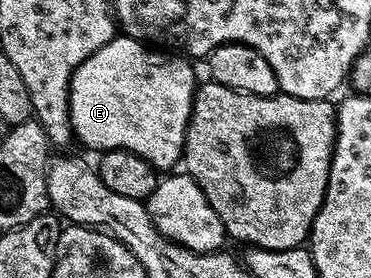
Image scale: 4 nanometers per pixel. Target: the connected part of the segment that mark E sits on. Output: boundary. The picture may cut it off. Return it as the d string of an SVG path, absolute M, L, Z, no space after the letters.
M125 36L114 37L108 44L104 44L96 52L92 52L92 56L88 56L74 70L74 75L69 86L69 122L73 137L77 140L79 138L84 145L91 146L92 149L98 150L97 152L127 150L143 158L148 165L153 166L159 172L173 171L182 161L182 146L186 142L186 129L188 128L188 120L190 119L190 109L194 103L196 81L194 82L194 70L189 64L191 65L185 57L171 56L169 53L159 52L157 49L151 48L147 43L140 42L136 38L127 38Z

